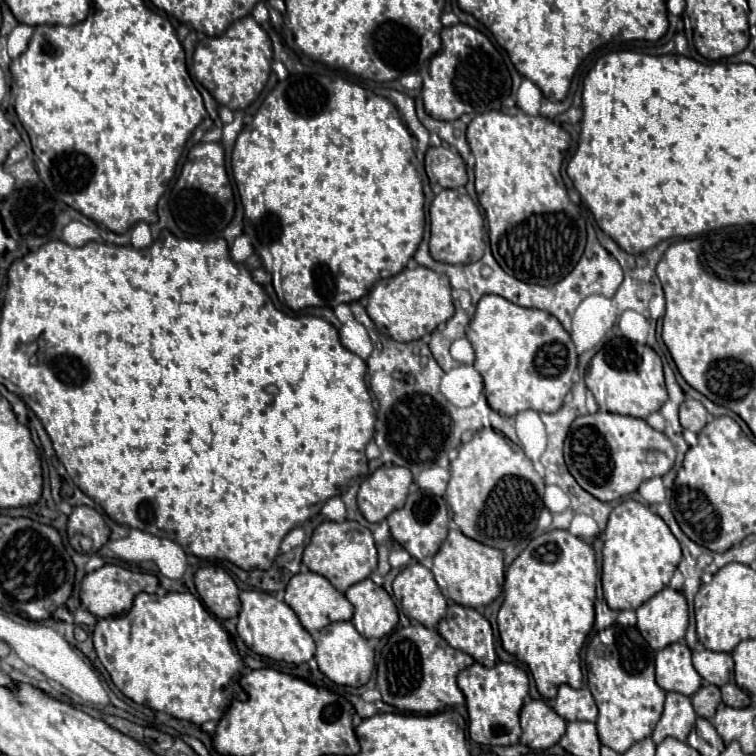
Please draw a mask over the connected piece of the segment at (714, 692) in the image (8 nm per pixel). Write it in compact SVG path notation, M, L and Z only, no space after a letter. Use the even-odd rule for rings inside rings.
M705 683L693 697L693 707L695 707L695 713L699 717L705 717L705 719L711 719L713 713L717 711L717 705L721 703L721 691L717 685L709 685Z

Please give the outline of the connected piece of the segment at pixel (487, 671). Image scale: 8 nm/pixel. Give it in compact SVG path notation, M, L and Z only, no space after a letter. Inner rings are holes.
M473 663L463 669L457 677L459 689L467 699L469 711L469 737L481 745L515 745L521 737L519 727L519 711L529 693L529 677L515 663L497 663L493 667L485 667L481 663Z

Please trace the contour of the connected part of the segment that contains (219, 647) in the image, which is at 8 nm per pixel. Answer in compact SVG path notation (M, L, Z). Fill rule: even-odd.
M139 593L133 601L133 607L125 615L97 621L93 645L99 661L111 675L111 681L125 697L155 711L169 713L177 719L197 725L211 719L219 721L235 699L247 699L247 693L239 683L245 673L243 659L237 655L223 625L191 593L165 593L163 597Z

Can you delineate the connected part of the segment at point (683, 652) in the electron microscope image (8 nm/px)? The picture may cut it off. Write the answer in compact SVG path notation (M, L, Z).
M683 641L659 649L655 657L655 667L657 683L665 691L677 691L691 697L703 685L703 679L691 663L691 651Z

